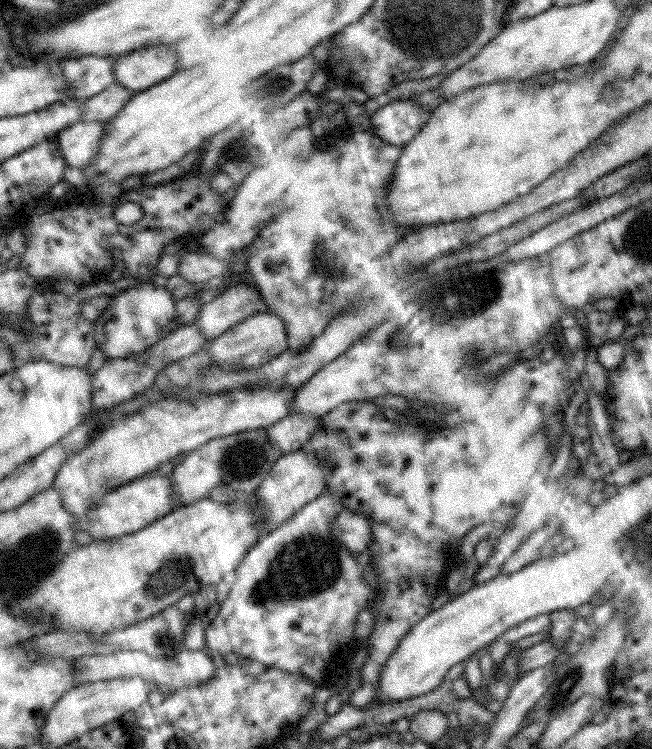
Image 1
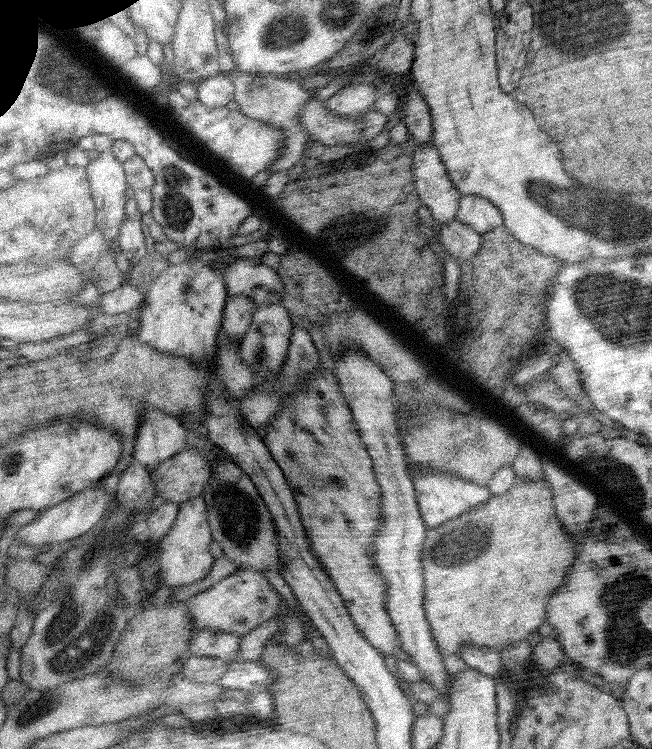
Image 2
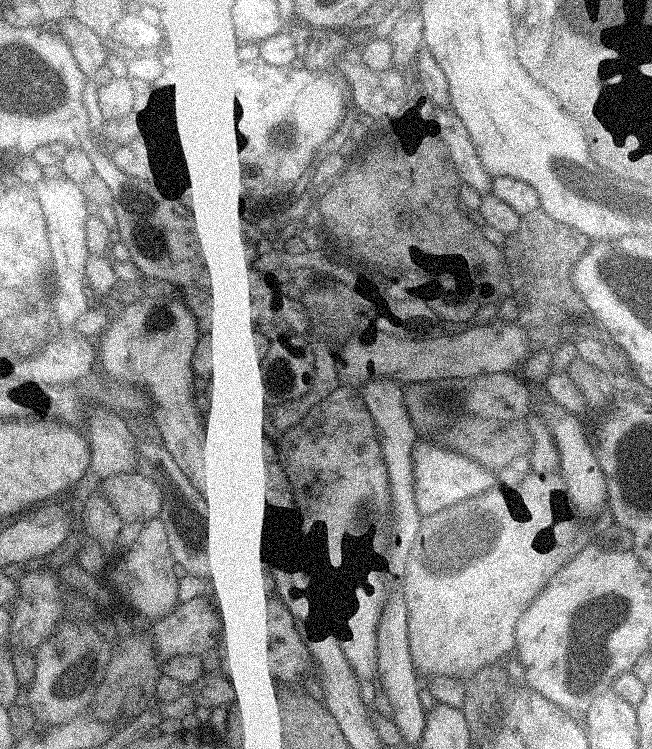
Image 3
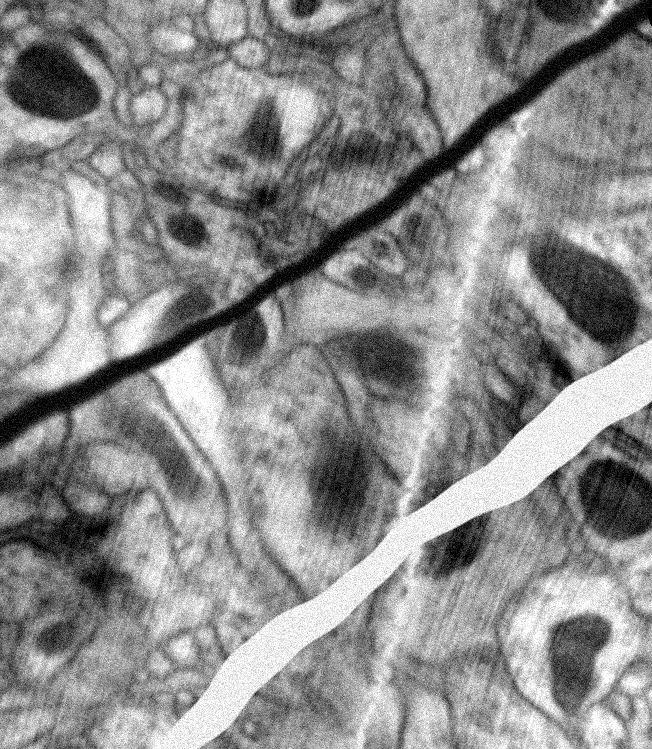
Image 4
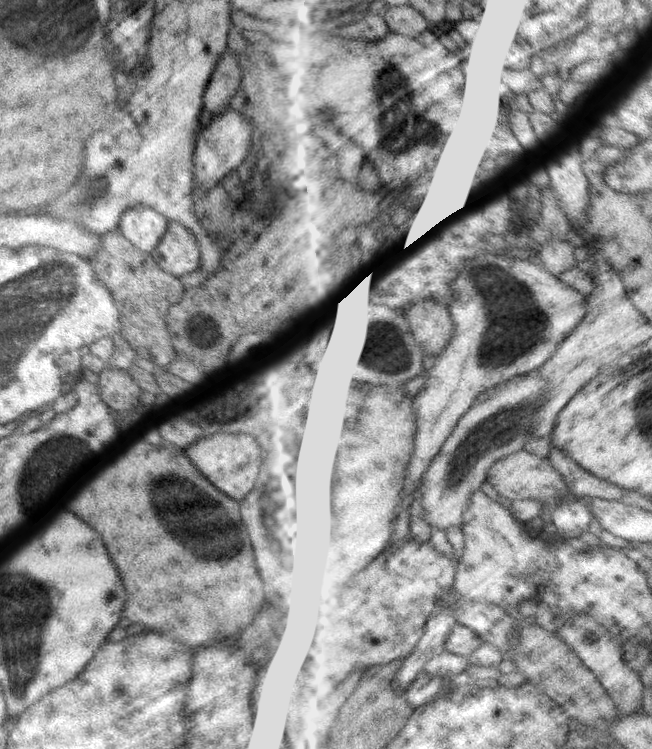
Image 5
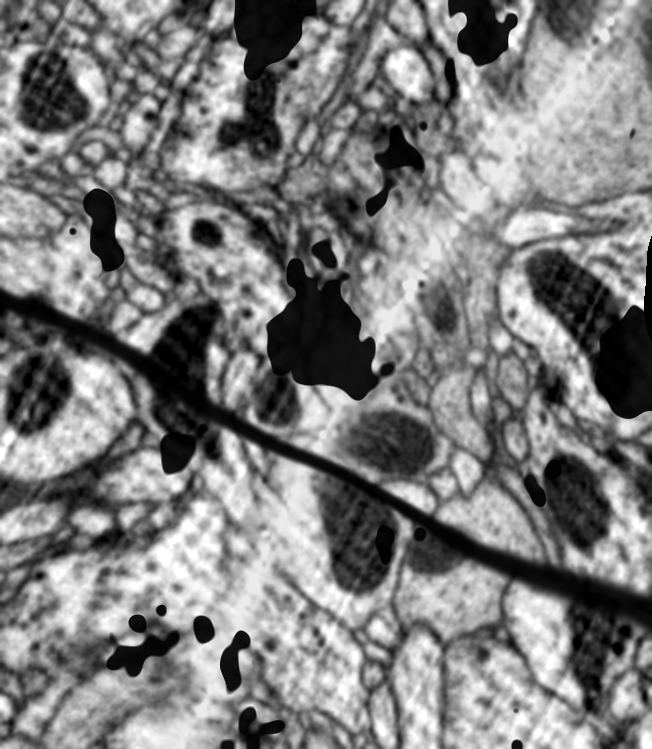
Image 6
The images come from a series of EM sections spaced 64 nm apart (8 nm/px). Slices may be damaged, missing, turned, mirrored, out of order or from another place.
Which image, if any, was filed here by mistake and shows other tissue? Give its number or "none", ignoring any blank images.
1

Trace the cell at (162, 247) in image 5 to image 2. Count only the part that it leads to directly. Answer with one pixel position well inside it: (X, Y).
(459, 239)

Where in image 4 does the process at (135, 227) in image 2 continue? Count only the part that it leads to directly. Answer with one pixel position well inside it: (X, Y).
(126, 269)

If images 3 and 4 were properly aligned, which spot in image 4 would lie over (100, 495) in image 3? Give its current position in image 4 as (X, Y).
(83, 470)

